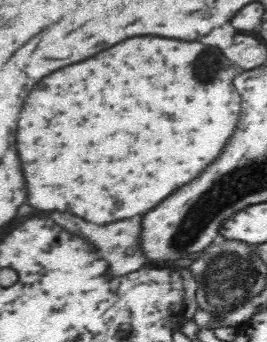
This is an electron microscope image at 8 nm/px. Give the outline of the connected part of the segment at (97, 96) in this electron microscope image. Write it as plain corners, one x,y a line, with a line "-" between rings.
136,36
46,76
32,88
16,132
30,206
42,212
72,212
94,224
152,210
212,164
230,140
240,120
241,97
232,84
236,70
240,68
232,66
216,46

